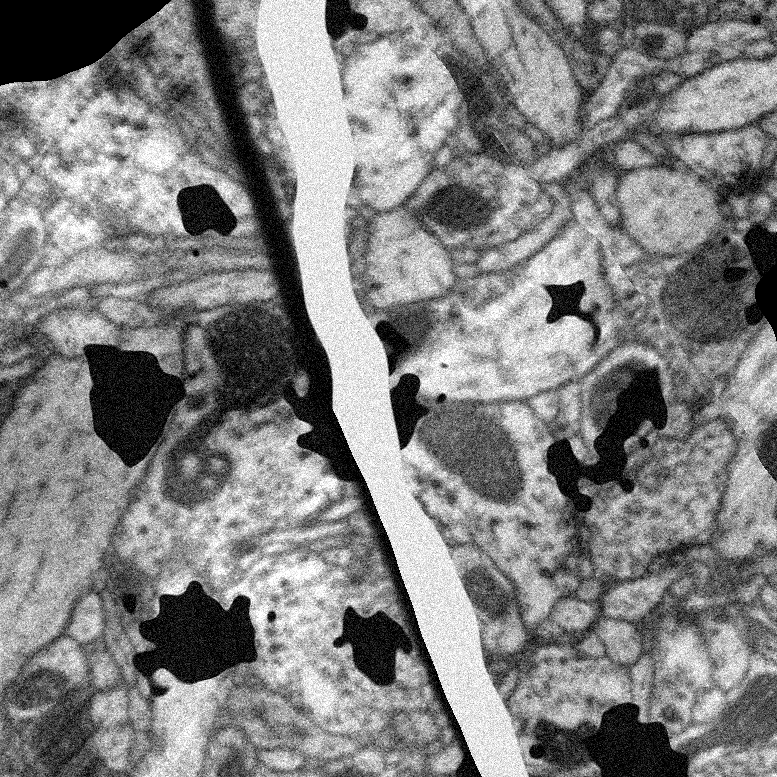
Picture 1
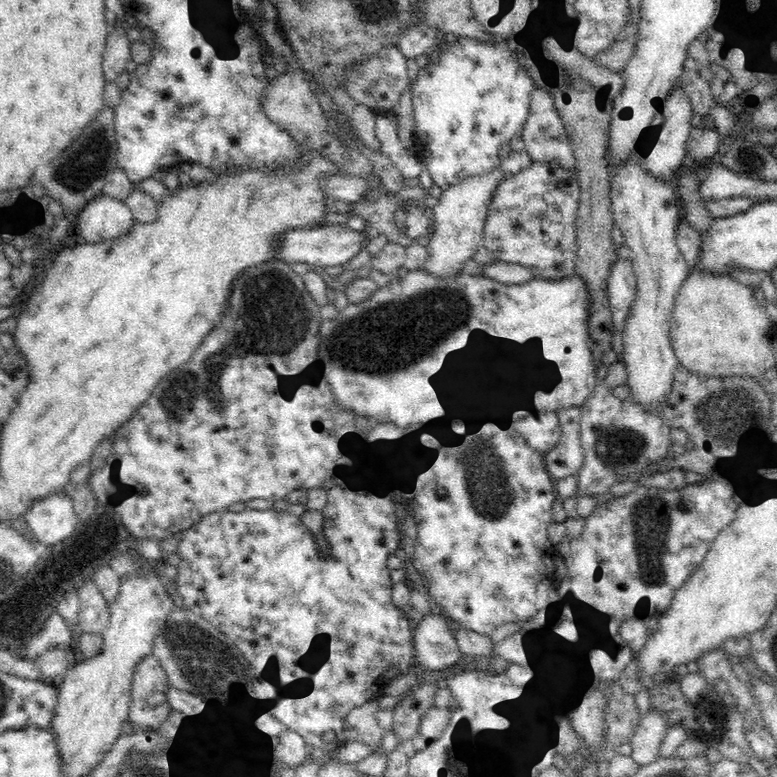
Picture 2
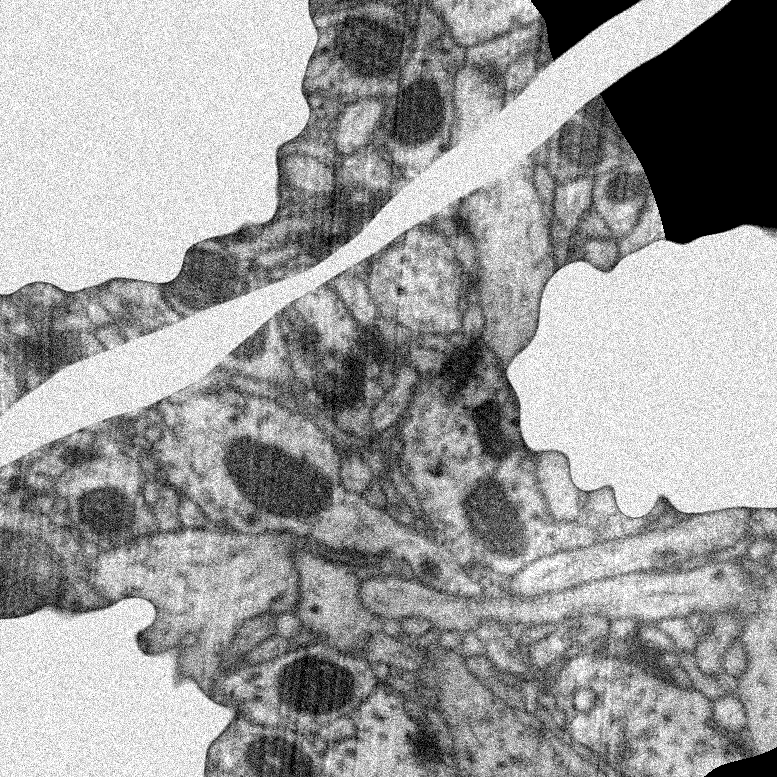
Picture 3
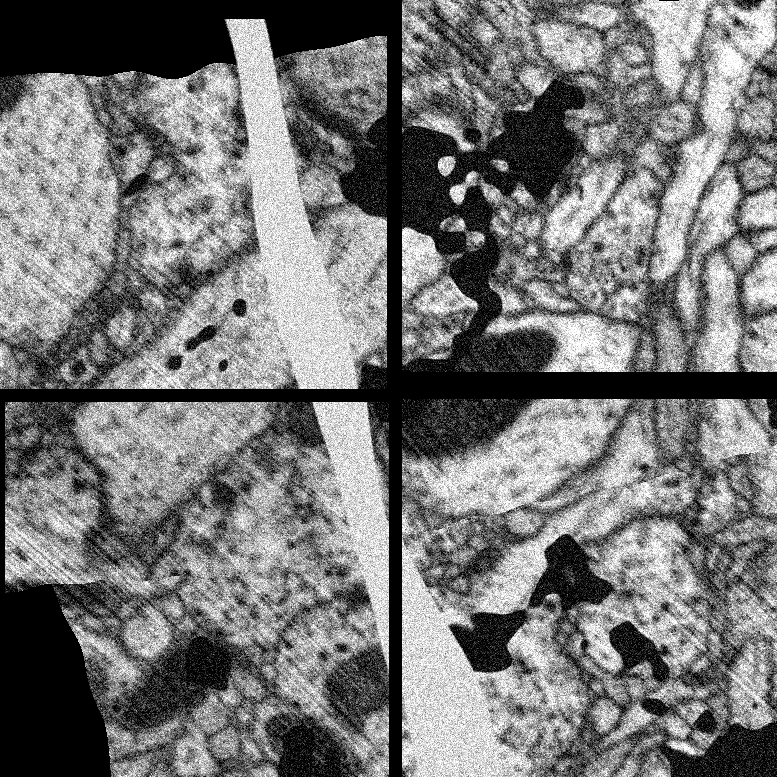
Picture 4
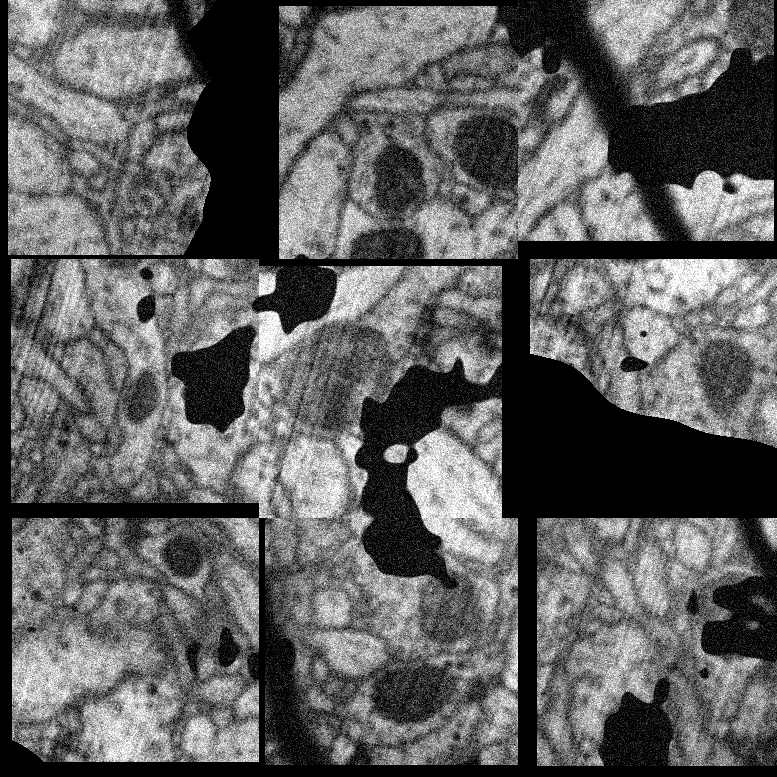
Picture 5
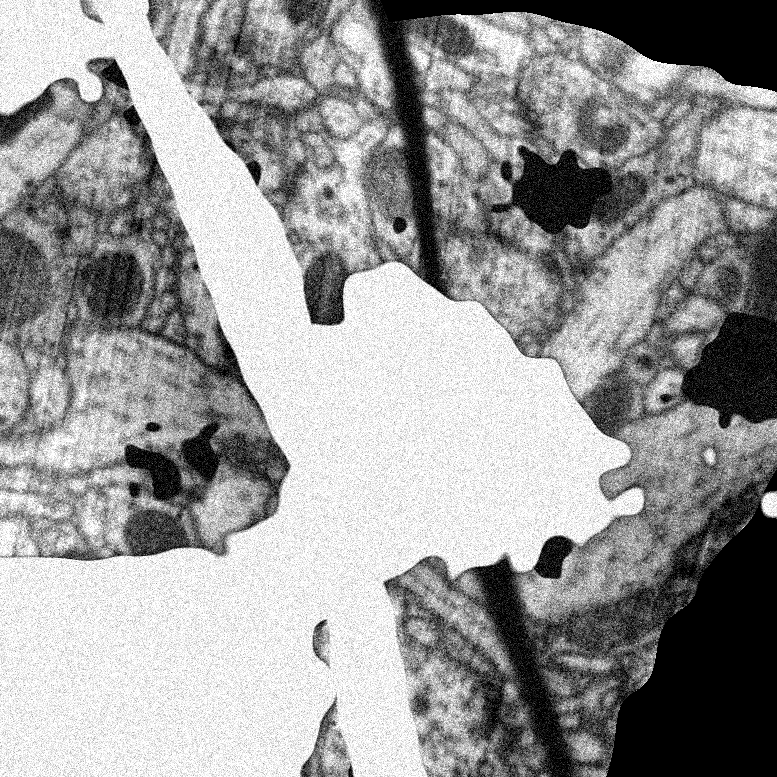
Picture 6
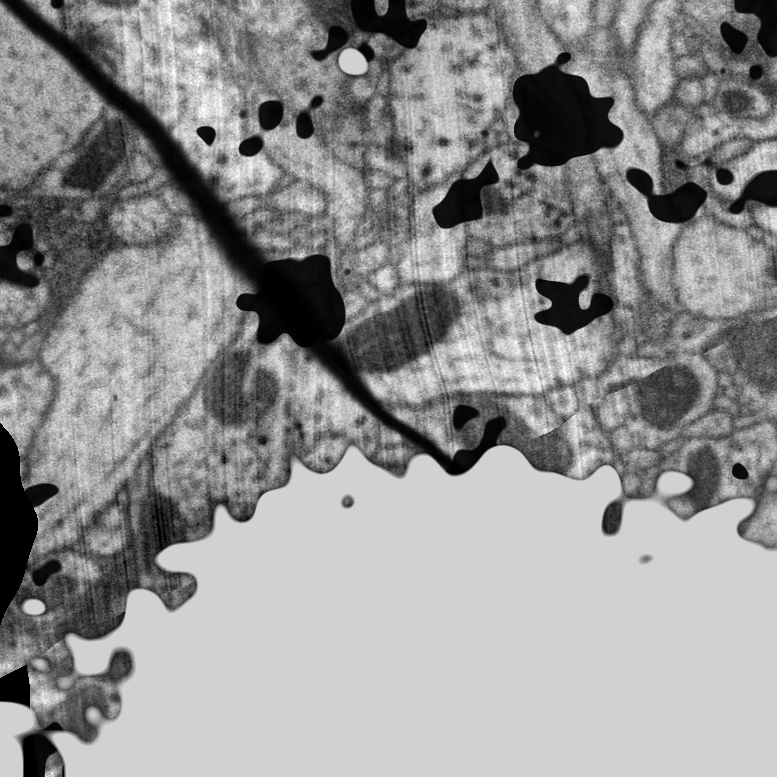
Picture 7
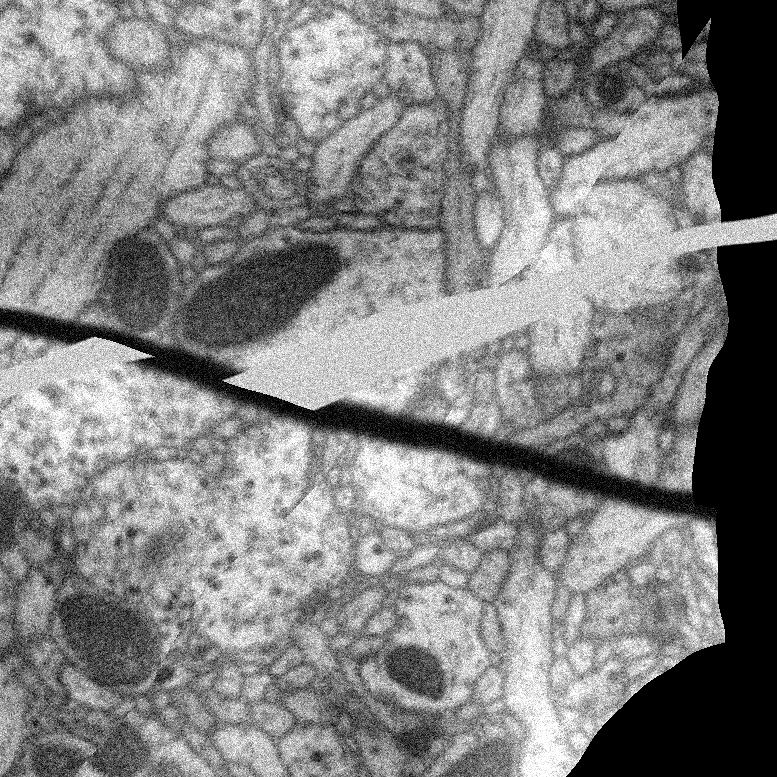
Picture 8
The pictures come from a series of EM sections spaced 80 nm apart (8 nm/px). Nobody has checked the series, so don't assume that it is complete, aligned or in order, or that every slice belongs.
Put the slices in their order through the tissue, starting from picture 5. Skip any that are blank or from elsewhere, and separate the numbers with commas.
5, 3, 6, 1, 7, 2, 8, 4

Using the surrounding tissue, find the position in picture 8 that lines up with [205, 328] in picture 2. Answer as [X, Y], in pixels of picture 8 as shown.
[76, 306]

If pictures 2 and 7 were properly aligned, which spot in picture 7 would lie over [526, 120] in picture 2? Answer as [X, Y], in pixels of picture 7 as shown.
[504, 93]

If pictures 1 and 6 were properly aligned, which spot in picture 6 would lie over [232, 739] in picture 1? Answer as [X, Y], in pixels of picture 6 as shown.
[619, 212]

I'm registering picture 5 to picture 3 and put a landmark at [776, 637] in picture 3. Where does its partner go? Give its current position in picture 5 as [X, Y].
[26, 218]

